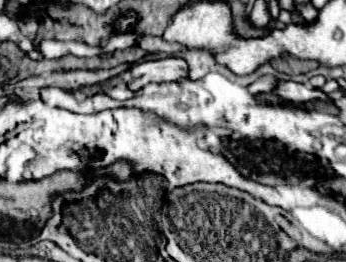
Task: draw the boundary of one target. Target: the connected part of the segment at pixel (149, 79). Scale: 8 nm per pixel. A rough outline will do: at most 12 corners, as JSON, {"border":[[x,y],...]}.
{"border":[[179,57],[145,59],[129,67],[131,91],[149,83],[181,81]]}

